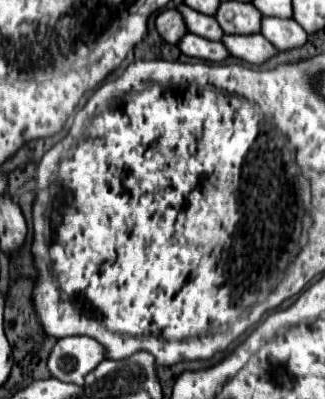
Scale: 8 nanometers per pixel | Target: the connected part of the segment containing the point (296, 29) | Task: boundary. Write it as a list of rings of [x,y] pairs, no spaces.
[[[263,16],[261,34],[271,44],[275,44],[281,52],[287,52],[287,50],[293,50],[293,48],[301,48],[307,42],[307,32],[295,20]]]

